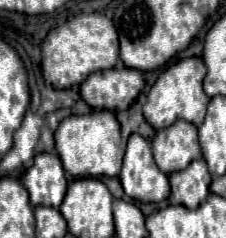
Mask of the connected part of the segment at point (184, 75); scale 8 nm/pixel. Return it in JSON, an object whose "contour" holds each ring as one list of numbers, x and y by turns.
{"contour":[[198,56,182,58,182,60,174,62,172,66,168,66,148,92,148,100,144,104,144,118,148,120,148,124,156,130,170,126,178,118,188,120,196,126,202,124,204,116,206,116,206,106,210,100,206,96,206,92,202,90,204,76,206,76,206,66,202,62,202,58,198,58]]}

